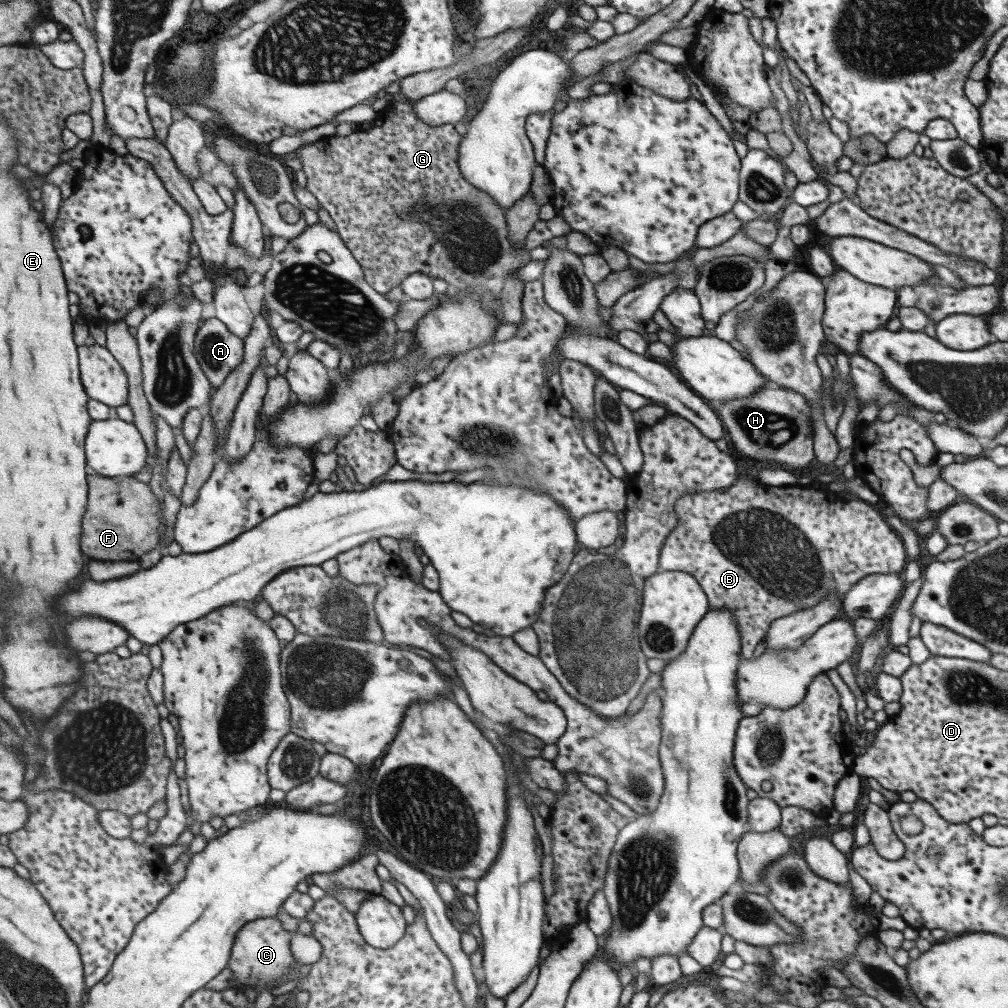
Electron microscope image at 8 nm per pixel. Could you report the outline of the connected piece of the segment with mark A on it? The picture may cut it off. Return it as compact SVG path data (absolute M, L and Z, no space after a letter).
M217 317L202 321L201 328L197 330L197 336L195 336L195 356L199 359L199 362L207 373L213 387L219 388L228 379L229 373L234 371L241 363L244 362L244 354L244 340L240 336L237 336L225 324L225 321L219 320Z

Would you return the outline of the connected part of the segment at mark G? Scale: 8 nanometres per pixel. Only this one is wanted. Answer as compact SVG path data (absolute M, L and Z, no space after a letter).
M396 98L387 109L377 115L368 131L359 130L347 137L333 136L325 140L303 145L302 148L299 147L297 149L296 158L301 161L306 174L305 186L319 199L323 208L329 212L331 218L336 223L336 230L348 244L356 259L361 263L368 283L373 285L373 288L376 288L377 292L383 295L387 294L395 286L400 286L409 276L422 273L433 278L440 278L446 281L450 288L453 286L453 289L456 290L471 288L472 291L480 294L483 300L483 308L487 309L492 315L495 315L502 324L518 323L524 320L523 300L524 292L526 291L526 282L521 280L521 278L517 278L515 273L531 262L531 250L533 248L543 247L544 243L551 240L551 238L564 236L564 234L570 233L573 230L555 213L553 218L549 220L537 220L535 226L533 226L533 230L529 232L528 237L525 239L524 247L516 249L510 236L508 211L488 192L477 188L471 181L468 181L464 177L464 172L461 170L460 165L461 140L463 140L463 136L457 132L457 128L453 124L445 124L439 127L427 125L424 120L421 120L417 116L413 101Z

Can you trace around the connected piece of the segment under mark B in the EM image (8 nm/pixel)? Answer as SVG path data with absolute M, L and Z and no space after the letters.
M737 476L733 485L715 491L704 491L693 495L683 495L673 503L673 514L676 516L676 524L673 531L667 535L663 545L661 545L658 568L661 571L681 571L689 573L700 584L709 606L709 610L723 610L731 612L736 618L737 630L740 636L740 656L751 658L751 653L755 650L757 643L764 638L769 623L772 620L789 616L797 611L809 609L821 599L825 599L832 590L836 591L839 602L843 595L864 576L871 573L899 573L905 564L905 550L895 529L888 526L884 521L882 512L872 504L867 504L861 500L852 498L846 500L839 494L829 490L818 490L815 488L805 488L805 486L786 485L785 487L775 487L763 485L756 480L751 480L747 476Z

